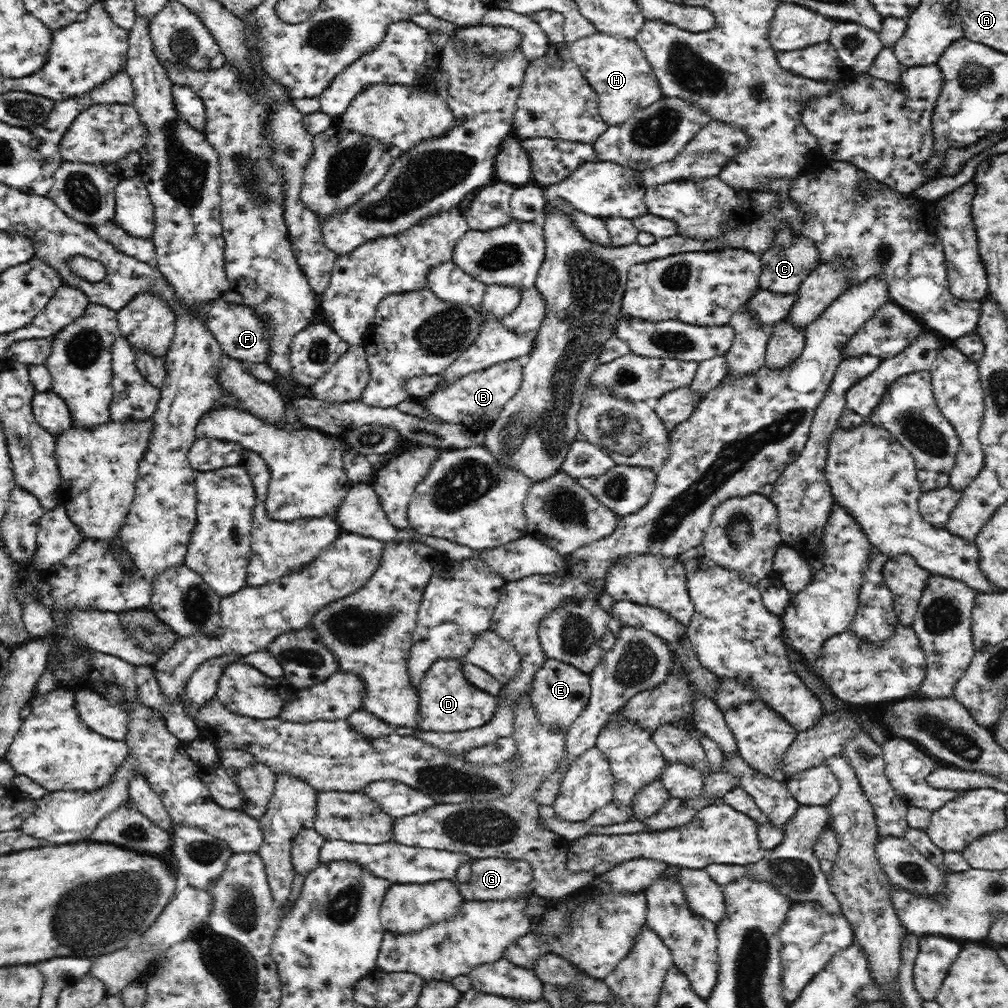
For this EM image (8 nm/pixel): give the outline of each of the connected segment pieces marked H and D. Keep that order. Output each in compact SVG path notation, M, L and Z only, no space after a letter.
M596 31L567 43L567 47L574 64L598 93L598 110L608 126L623 123L663 97L655 72L635 39Z
M459 659L436 660L419 682L417 691L422 718L419 729L426 732L463 732L484 727L494 719L497 710L498 698L466 680Z

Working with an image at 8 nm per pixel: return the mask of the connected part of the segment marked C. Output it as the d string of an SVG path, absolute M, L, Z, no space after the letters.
M795 235L788 248L771 246L762 254L761 264L764 268L759 278L759 289L794 294L820 264L819 253L812 240Z

